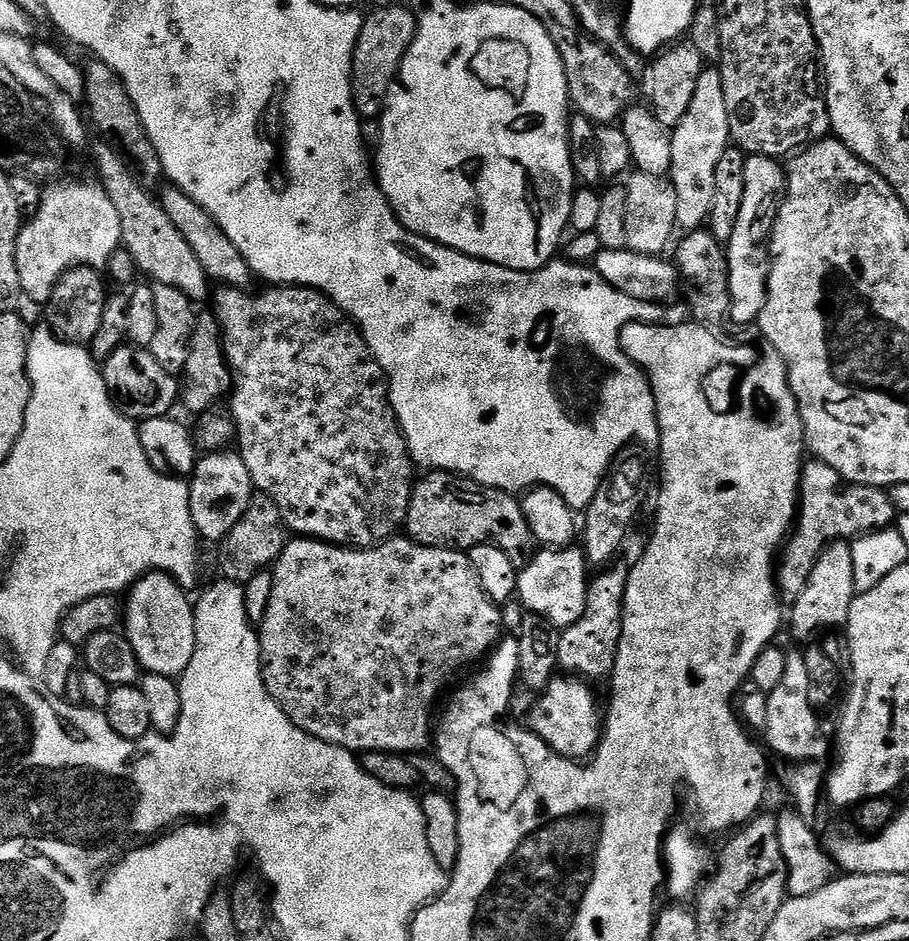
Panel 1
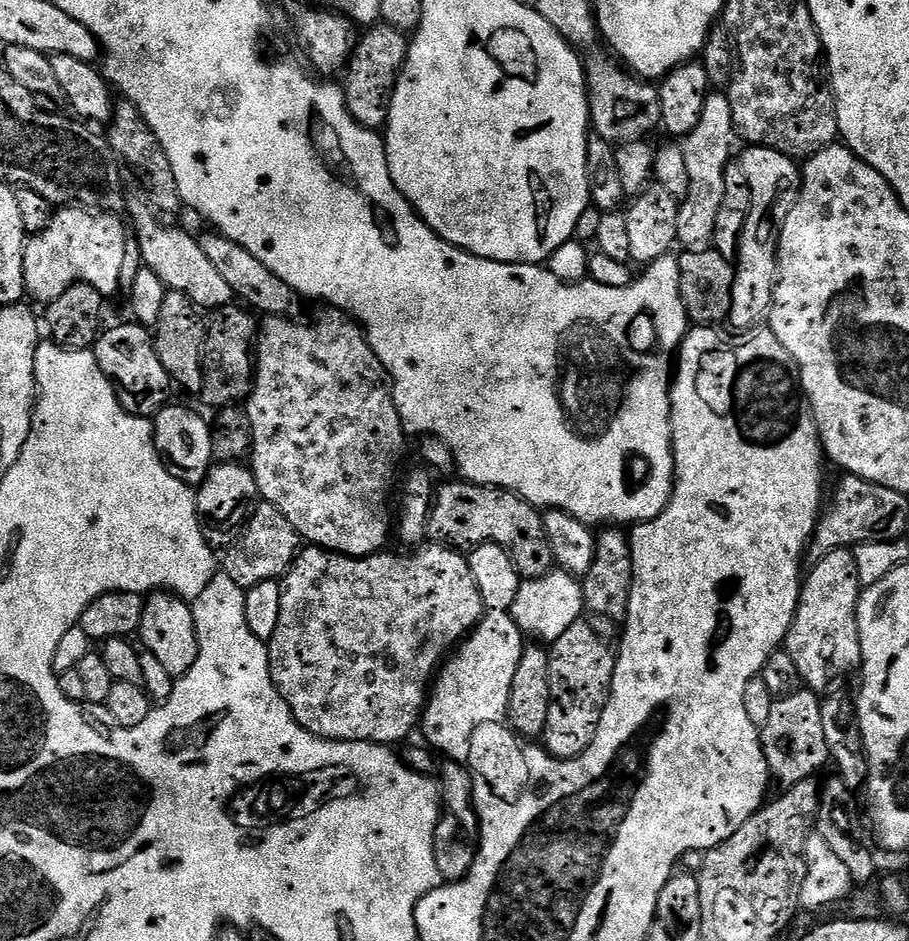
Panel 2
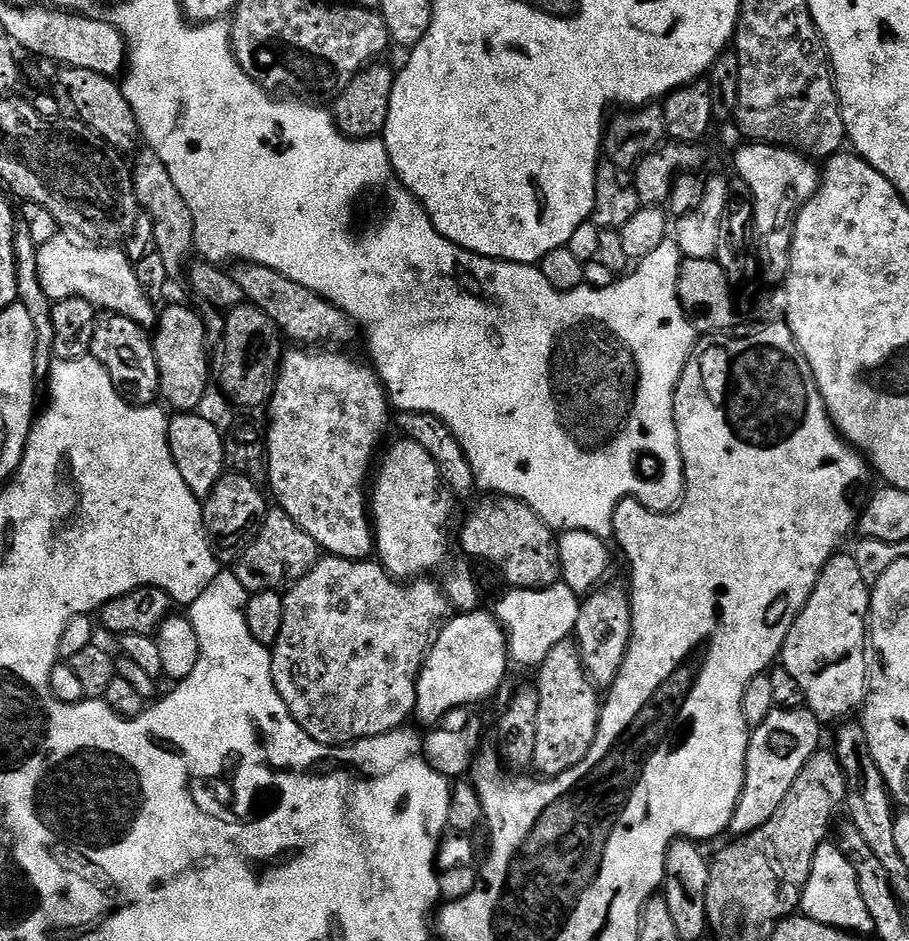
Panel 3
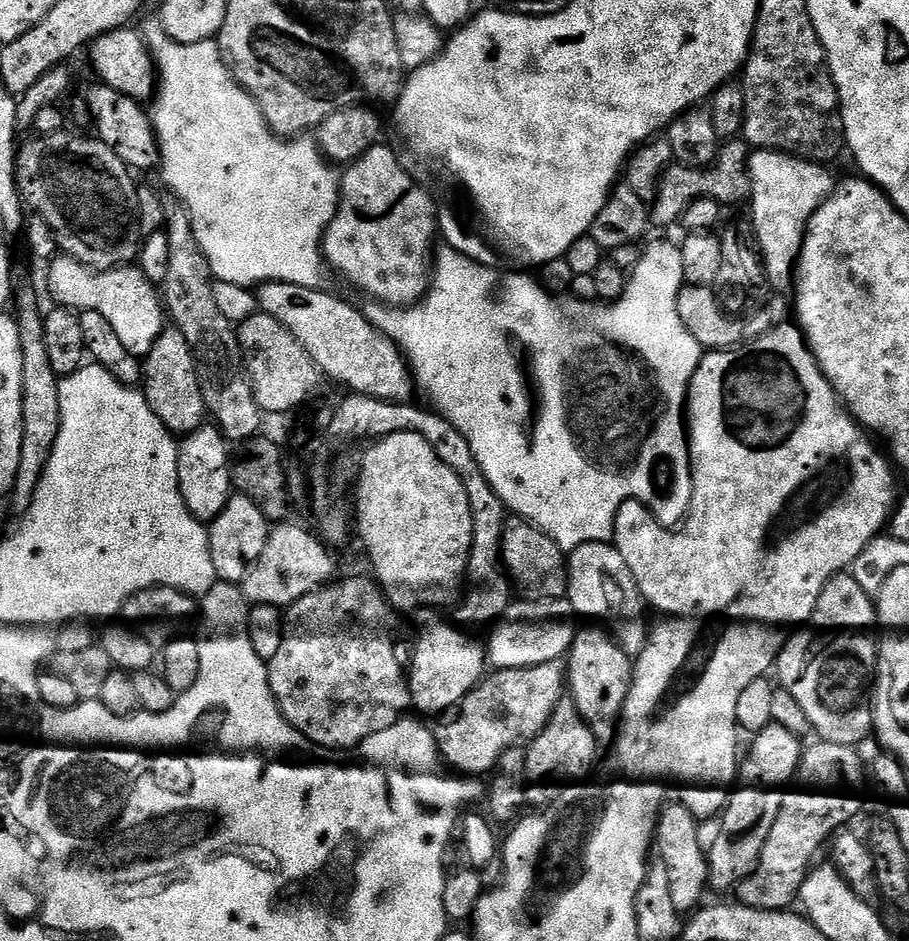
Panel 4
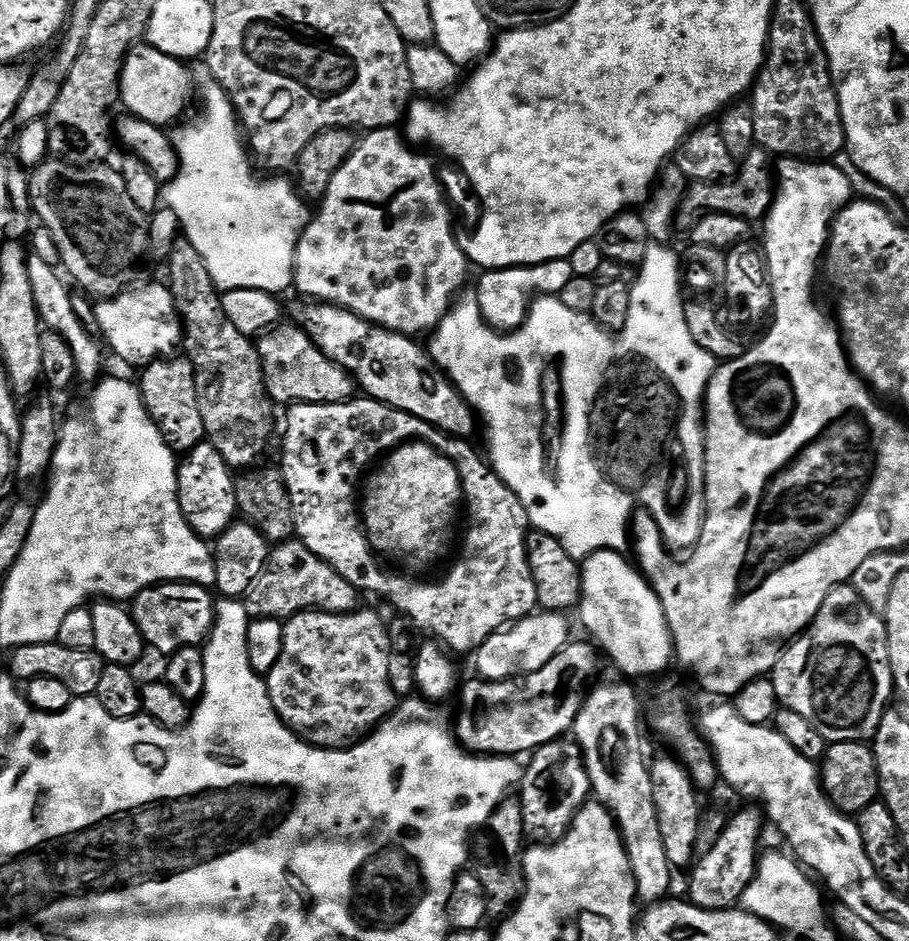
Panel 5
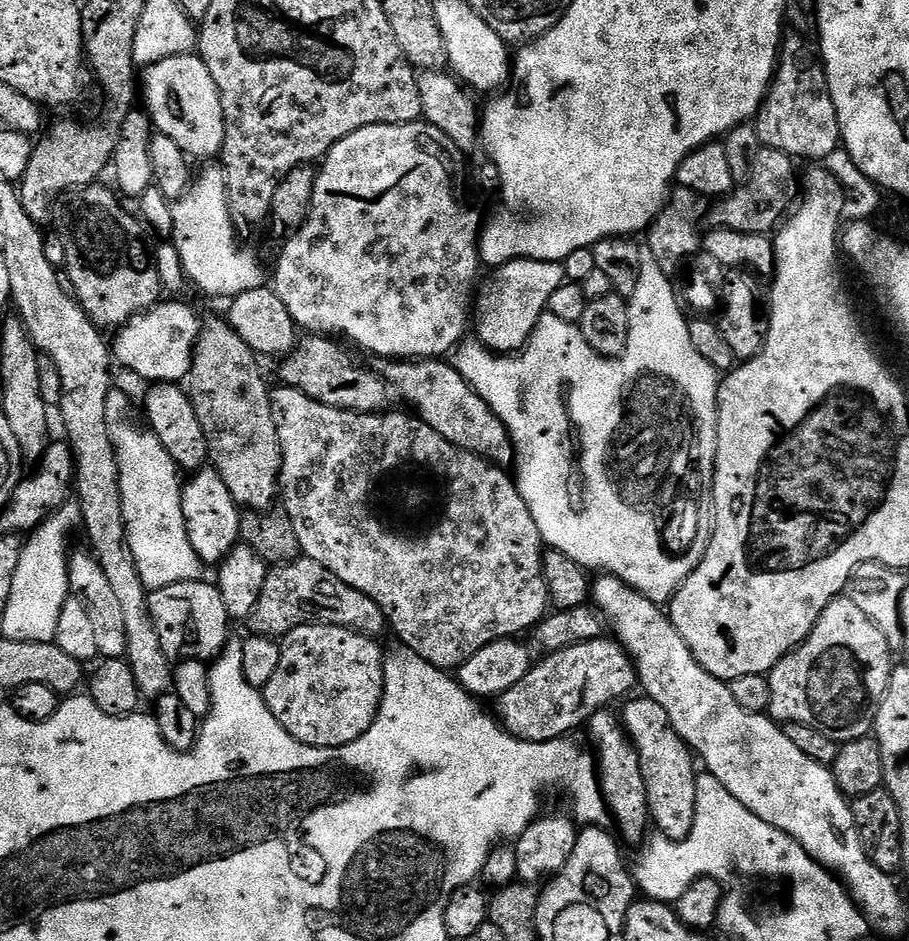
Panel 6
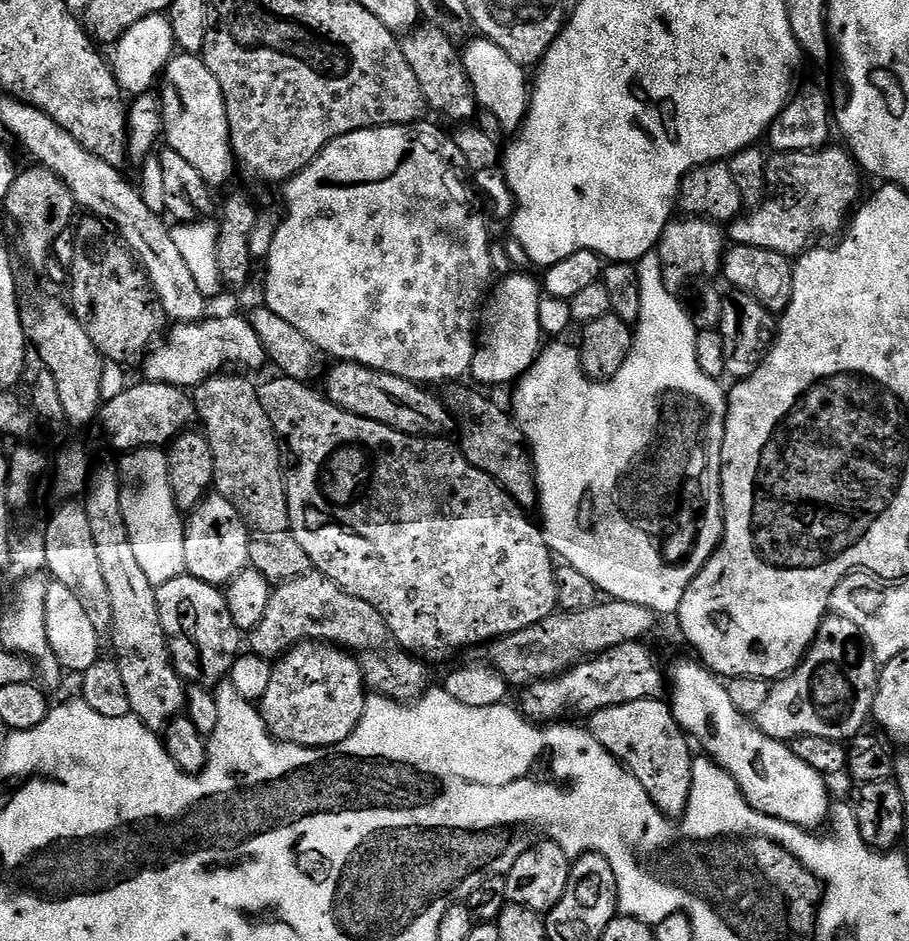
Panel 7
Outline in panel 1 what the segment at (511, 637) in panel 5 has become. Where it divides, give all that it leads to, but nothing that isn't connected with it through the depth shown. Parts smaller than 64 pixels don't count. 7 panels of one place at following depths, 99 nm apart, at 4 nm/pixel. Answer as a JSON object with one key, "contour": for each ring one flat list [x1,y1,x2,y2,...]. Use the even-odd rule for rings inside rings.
{"contour":[[545,547,537,551,528,565,519,569,516,577,518,600,528,607,527,611,534,616,549,620,558,629,569,628,586,610,590,568,586,563,583,551,579,547,567,548]]}

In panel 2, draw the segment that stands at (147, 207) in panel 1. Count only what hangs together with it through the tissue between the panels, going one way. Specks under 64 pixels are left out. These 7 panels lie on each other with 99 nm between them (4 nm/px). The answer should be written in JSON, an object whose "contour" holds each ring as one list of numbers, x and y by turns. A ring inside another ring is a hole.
{"contour":[[155,215,140,216,136,220,134,243,140,248,143,267,156,275,163,282,165,289,176,291,177,297,183,298,200,310,227,308,234,297,230,286,218,274,214,262,206,258,199,239,187,236,180,228,167,228]]}

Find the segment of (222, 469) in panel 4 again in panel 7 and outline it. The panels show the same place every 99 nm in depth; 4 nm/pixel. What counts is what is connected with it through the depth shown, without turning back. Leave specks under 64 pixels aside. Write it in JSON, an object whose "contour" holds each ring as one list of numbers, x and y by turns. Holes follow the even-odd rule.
{"contour":[[209,494,198,507,191,509,184,525,184,541,186,542,187,575,198,578,207,584,227,586,241,570,249,567,250,529,244,520,218,494]]}

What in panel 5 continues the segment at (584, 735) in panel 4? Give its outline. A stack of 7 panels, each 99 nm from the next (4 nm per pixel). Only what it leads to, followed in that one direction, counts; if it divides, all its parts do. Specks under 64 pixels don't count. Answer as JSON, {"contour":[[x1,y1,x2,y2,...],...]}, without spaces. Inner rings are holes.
{"contour":[[561,738,537,748,529,760,532,761,523,769,518,785,524,835,536,844,554,844,572,825,577,810,590,800,592,788,583,754,574,739]]}

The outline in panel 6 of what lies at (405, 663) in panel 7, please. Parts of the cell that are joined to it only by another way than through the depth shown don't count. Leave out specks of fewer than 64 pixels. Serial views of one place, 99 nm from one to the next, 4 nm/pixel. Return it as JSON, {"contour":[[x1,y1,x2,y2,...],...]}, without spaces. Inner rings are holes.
{"contour":[[301,558,289,564,275,565,269,571,266,586,262,586,262,595,258,598,258,606,254,606,254,610,248,615,246,621,246,627,249,628,247,631,251,635,273,638,282,638,286,634,290,634,290,630,303,624,333,624,343,628,355,628,364,636,373,638,379,637,379,632,385,631,386,628,384,611,380,609,378,602,374,602,374,598,354,590,354,586,346,586,346,582,342,582,342,578,330,574,330,570,326,570,326,566,307,558]]}

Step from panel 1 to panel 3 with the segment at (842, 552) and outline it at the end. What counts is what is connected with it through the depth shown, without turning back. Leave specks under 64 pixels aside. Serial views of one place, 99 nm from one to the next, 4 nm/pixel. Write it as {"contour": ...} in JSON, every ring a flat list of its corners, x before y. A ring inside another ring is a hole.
{"contour":[[844,555,831,556,826,566,822,566,822,574,818,574,818,582,806,606,790,626,782,649,782,667,794,677,794,682,798,682,798,690,802,690,804,704,808,711,816,715,816,719,825,725,847,721,851,717,848,716,851,712,859,713,863,709,864,696,868,693,870,679,866,641,868,607,872,601,872,593,866,578,862,578,862,570,858,570,855,555]]}

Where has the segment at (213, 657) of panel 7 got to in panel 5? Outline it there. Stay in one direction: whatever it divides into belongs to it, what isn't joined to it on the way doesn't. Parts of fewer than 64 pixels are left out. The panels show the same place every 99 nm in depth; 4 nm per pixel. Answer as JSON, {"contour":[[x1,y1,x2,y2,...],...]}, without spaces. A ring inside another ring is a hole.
{"contour":[[156,584,132,597,130,611,145,645,151,651,153,648,161,652,164,658,183,648,200,648,212,633,212,623,216,620,213,593,201,584]]}

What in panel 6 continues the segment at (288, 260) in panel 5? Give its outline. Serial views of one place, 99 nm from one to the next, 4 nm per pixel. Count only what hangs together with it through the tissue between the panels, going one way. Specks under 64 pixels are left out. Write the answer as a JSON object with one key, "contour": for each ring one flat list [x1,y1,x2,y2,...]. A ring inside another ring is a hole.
{"contour":[[208,168,193,179,188,193,172,204,174,226,170,237,182,258,184,275,208,296,231,298,246,290,265,287,264,268,252,252,236,248,238,233,224,193,224,169]]}

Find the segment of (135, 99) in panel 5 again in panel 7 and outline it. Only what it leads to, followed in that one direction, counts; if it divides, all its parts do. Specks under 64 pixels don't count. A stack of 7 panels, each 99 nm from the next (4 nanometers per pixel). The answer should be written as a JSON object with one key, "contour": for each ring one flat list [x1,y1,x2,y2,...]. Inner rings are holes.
{"contour":[[187,54,173,55,169,60,167,68,162,73,162,85,164,89,159,89,158,95,163,112,163,139,167,147,173,148,210,186,224,184,232,176,232,171,237,171,238,165,236,157,232,155,232,143,230,142,230,126,226,118,226,102,222,94,222,86,218,86,218,78,210,74,210,70,205,66,200,56,190,56]]}

